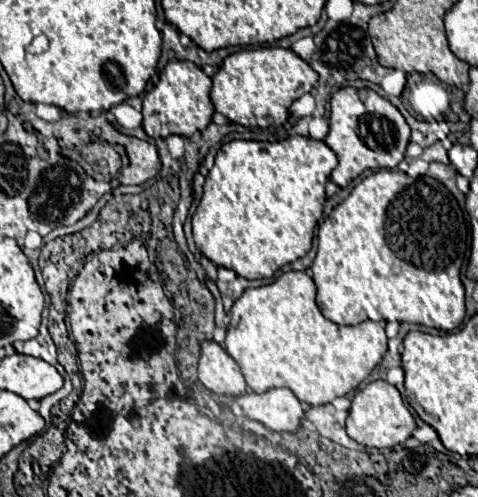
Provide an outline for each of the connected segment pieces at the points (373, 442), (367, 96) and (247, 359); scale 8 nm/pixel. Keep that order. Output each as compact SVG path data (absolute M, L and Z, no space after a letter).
M376 380L376 382L370 382L364 390L356 392L346 420L346 432L358 444L366 448L394 448L406 442L414 430L416 430L414 416L410 414L400 392L392 384L384 380Z
M340 88L330 100L330 132L326 144L338 156L338 168L330 180L340 188L346 188L364 170L372 168L394 168L404 160L406 146L410 142L410 126L404 116L382 96L370 88Z
M284 272L272 284L248 288L234 302L224 348L238 362L248 386L254 392L264 394L272 388L290 388L300 402L322 406L338 396L350 394L370 376L388 352L388 338L384 334L384 322L366 320L358 326L338 326L326 320L314 300L314 280L306 272Z

